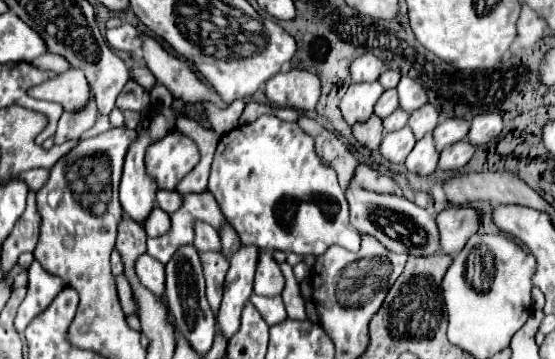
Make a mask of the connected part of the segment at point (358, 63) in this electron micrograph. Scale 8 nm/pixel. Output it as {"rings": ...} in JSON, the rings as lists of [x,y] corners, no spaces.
{"rings":[[[364,53],[358,59],[354,59],[354,63],[350,65],[350,73],[352,73],[352,81],[354,83],[364,83],[364,81],[376,81],[384,71],[384,63],[372,55],[372,53]]]}

